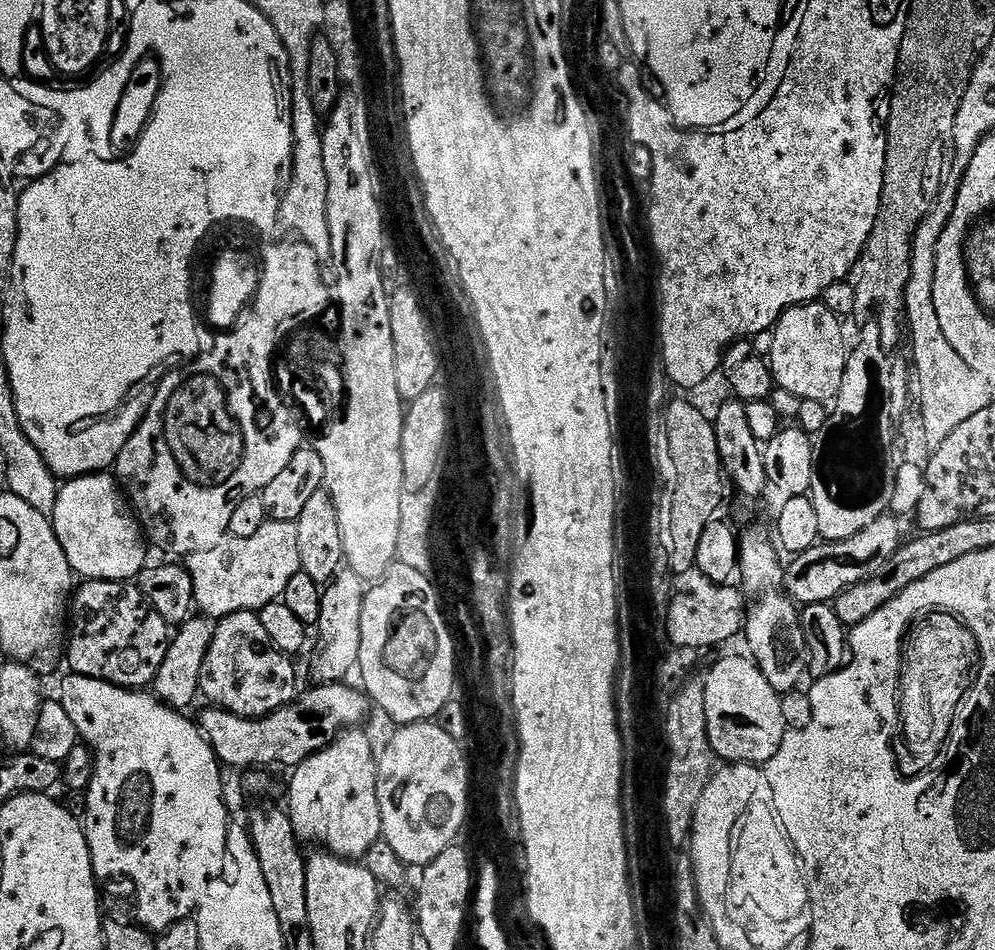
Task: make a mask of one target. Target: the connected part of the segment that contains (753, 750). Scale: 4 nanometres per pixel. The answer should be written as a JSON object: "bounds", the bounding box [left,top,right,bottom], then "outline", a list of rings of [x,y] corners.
{"bounds":[703,656,786,766],"outline":[[[724,656],[712,669],[708,676],[703,677],[704,693],[706,694],[706,726],[708,727],[708,741],[713,753],[720,756],[728,764],[754,764],[757,766],[767,765],[784,741],[786,727],[782,716],[781,693],[766,682],[766,674],[762,674],[756,661],[744,656]]]}

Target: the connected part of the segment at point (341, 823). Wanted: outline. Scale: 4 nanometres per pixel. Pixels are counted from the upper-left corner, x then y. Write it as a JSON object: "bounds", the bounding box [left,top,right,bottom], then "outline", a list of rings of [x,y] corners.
{"bounds":[286,730,382,862],"outline":[[[349,730],[339,736],[333,744],[323,748],[320,752],[315,752],[308,760],[304,760],[299,766],[291,773],[292,781],[288,784],[288,804],[286,803],[286,811],[288,816],[292,819],[292,825],[296,831],[296,838],[301,842],[316,844],[312,846],[319,846],[321,849],[327,850],[334,856],[342,856],[345,860],[353,862],[359,861],[364,858],[370,846],[382,839],[382,814],[378,806],[378,790],[376,789],[376,765],[378,763],[377,753],[372,753],[372,740],[366,733],[360,732],[364,730]]]}

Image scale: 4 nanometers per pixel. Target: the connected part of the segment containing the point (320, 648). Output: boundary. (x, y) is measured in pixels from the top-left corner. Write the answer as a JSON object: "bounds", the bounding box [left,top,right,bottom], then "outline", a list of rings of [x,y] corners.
{"bounds":[312,570,365,684],"outline":[[[351,570],[337,572],[336,579],[321,591],[322,614],[314,626],[315,631],[320,631],[320,637],[316,640],[317,652],[312,656],[312,676],[316,684],[335,684],[343,681],[347,677],[344,675],[359,665],[365,591],[365,581]]]}

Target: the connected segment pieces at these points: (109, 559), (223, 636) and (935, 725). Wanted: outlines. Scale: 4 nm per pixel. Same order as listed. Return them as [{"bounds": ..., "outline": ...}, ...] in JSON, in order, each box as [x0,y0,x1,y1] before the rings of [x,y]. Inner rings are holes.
[{"bounds":[50,472,149,582],"outline":[[[93,472],[91,476],[73,476],[67,482],[61,483],[58,502],[54,506],[50,519],[58,542],[62,542],[62,550],[66,550],[66,558],[70,562],[73,573],[77,577],[84,576],[80,578],[85,581],[132,582],[149,563],[149,545],[146,543],[144,530],[140,527],[140,521],[115,475]]]},{"bounds":[200,612,298,718],"outline":[[[235,612],[223,617],[216,624],[216,633],[210,642],[210,650],[204,659],[202,674],[200,675],[200,692],[215,707],[225,708],[236,716],[245,718],[259,718],[277,712],[292,703],[298,695],[296,688],[296,668],[292,665],[293,657],[287,652],[280,652],[272,645],[262,627],[256,612]]]},{"bounds":[894,612,979,776],"outline":[[[930,612],[913,623],[904,641],[900,669],[902,695],[898,728],[902,735],[894,751],[901,776],[918,776],[939,761],[952,732],[952,720],[965,696],[969,695],[979,663],[978,642],[959,616],[950,612]],[[924,643],[928,643],[928,652],[920,649],[920,644]]]}]

